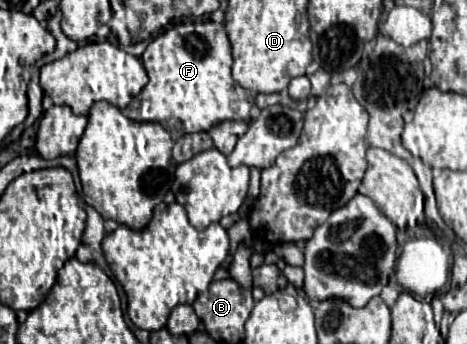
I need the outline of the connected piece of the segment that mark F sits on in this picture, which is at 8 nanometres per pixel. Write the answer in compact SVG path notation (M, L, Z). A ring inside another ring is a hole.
M206 21L173 25L146 47L142 63L150 81L122 111L126 117L136 121L156 121L162 127L168 125L174 141L186 133L208 131L222 121L250 119L256 95L238 87L230 75L232 51L222 23Z

